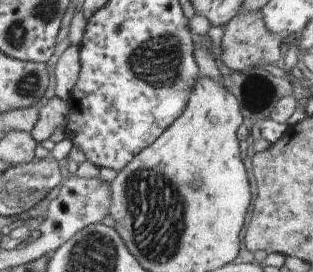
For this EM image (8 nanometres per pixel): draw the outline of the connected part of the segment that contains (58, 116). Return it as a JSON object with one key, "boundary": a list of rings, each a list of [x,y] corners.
{"boundary":[[[60,97],[51,98],[39,110],[39,120],[31,130],[31,136],[40,143],[49,139],[56,128],[67,128],[68,116],[67,100]]]}

